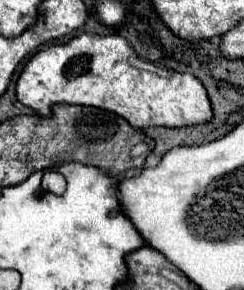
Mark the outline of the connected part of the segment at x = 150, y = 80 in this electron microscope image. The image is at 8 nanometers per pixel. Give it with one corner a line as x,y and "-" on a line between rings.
80,33
64,45
50,45
40,49
36,55
32,55
18,77
16,97
22,105
34,109
42,117
48,117
50,107
56,103
88,105
88,107
98,107
124,117
134,129
186,127
186,125
200,125
212,119
212,107
210,107
210,101
206,99
206,89
194,75
172,73
170,77
160,77
148,71
140,71
128,63
130,55
132,55
132,47
120,35
102,37
102,35

